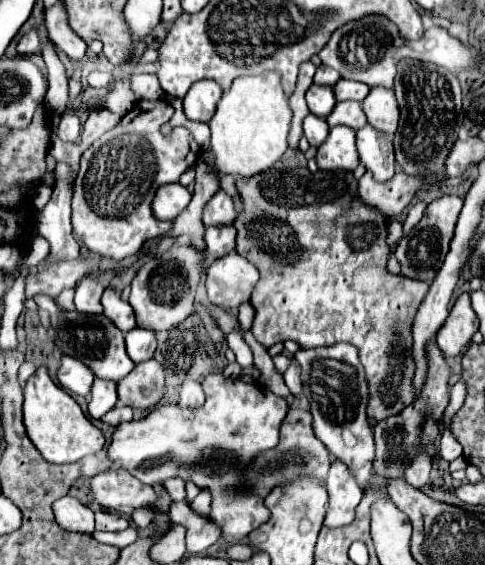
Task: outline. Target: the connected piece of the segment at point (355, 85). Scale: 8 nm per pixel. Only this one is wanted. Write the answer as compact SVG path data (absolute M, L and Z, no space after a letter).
M340 80L336 86L334 86L334 94L336 94L336 100L342 102L342 100L358 100L362 102L368 94L368 86L362 84L362 82L352 82L352 80Z

